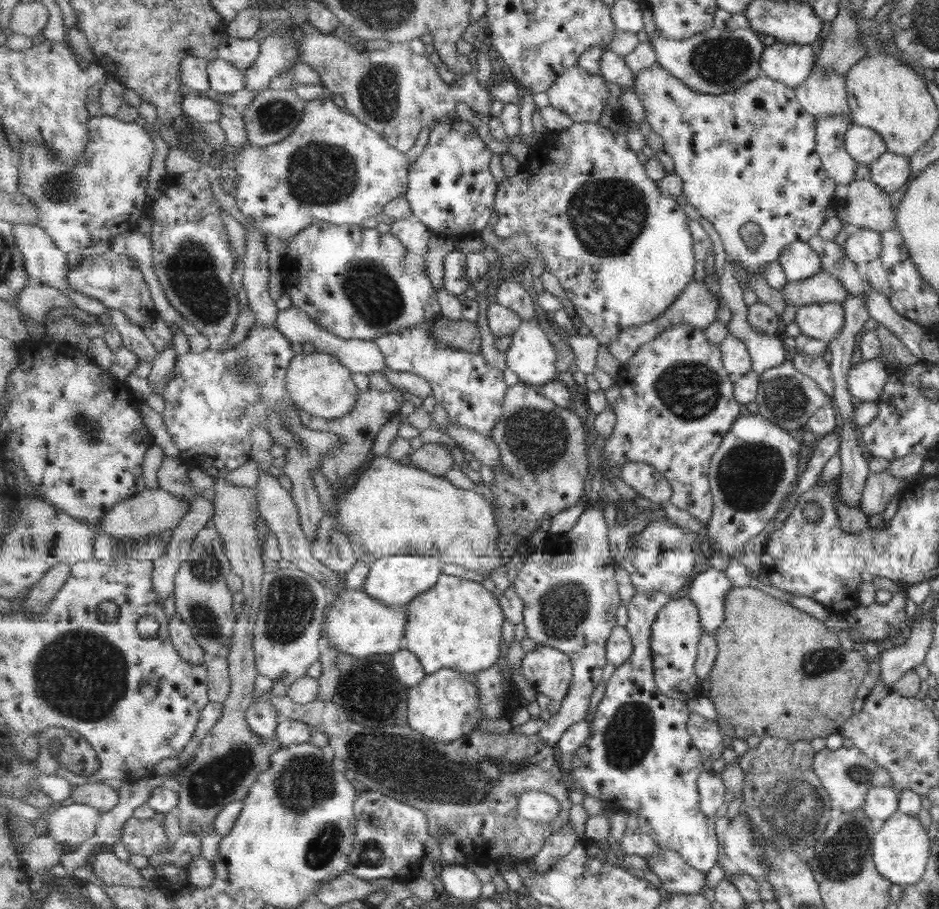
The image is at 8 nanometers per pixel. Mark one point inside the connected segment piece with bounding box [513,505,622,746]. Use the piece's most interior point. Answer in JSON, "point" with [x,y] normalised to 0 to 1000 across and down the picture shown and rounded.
{"point":[607,656]}

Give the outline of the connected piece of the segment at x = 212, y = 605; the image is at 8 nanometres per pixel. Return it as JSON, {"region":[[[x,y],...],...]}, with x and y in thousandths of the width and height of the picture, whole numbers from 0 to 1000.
{"region":[[[243,613],[237,618],[203,618],[191,623],[186,631],[185,673],[203,690],[208,703],[222,723],[244,724],[253,677],[249,672],[249,652],[242,642],[242,635],[250,631]]]}

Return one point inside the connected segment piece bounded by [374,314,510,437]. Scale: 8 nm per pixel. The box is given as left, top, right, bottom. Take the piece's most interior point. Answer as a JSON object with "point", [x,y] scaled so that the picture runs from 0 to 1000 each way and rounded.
{"point":[503,432]}

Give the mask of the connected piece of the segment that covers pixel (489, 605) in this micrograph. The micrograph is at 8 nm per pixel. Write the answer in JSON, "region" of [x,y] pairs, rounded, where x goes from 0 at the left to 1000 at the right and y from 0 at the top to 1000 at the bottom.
{"region":[[[471,631],[461,648],[445,653],[431,670],[435,683],[430,712],[446,723],[455,743],[472,735],[508,741],[532,726],[539,678],[532,659],[511,641]]]}

